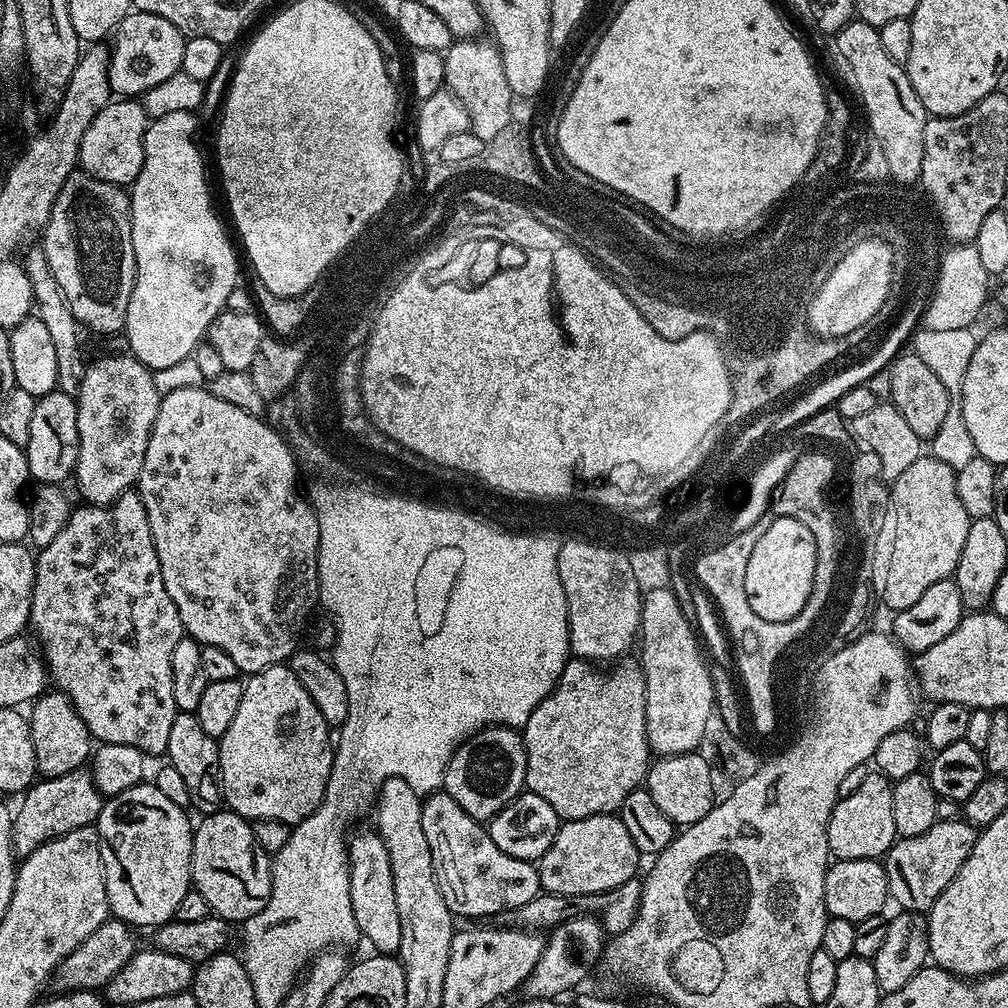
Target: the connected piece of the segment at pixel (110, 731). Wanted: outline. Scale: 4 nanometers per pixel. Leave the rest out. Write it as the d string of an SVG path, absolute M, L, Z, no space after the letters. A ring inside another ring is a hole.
M129 490L121 494L120 499L108 507L83 507L73 507L70 518L58 534L58 538L54 538L50 546L39 549L35 553L36 573L28 623L31 631L36 631L35 639L38 644L40 639L39 647L42 649L42 659L51 683L72 699L72 705L75 706L76 713L82 718L82 722L86 722L93 741L100 744L134 746L148 758L163 757L168 751L170 726L174 726L174 718L178 711L174 702L174 674L170 666L170 658L174 654L174 646L178 646L178 642L185 635L185 630L170 594L166 594L166 582L162 582L162 566L154 550L154 538L150 534L150 522L146 518L146 506L142 502L139 491Z

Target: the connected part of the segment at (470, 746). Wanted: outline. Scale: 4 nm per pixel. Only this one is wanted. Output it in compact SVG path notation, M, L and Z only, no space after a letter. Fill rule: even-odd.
M503 726L483 728L480 732L475 732L465 744L458 746L458 750L450 758L444 775L443 791L448 792L450 798L454 798L454 802L458 802L462 810L466 810L466 814L470 814L475 820L487 822L498 815L515 796L525 791L525 778L526 746L523 735L517 729Z

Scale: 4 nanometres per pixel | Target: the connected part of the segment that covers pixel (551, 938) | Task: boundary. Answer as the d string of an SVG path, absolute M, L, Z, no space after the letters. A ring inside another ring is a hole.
M595 915L573 916L566 923L558 925L549 933L542 956L534 970L524 980L523 997L529 1000L563 997L562 994L574 989L587 976L592 966L599 963L605 943L606 933Z

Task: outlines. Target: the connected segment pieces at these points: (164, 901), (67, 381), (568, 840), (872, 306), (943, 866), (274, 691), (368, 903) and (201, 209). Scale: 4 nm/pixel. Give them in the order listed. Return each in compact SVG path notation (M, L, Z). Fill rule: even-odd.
M152 782L135 784L130 790L122 790L122 794L105 799L104 808L100 812L100 817L96 819L94 827L100 836L100 857L102 858L102 866L104 867L108 907L115 919L124 921L125 924L136 930L141 930L140 928L155 930L175 917L178 910L178 902L182 902L182 898L186 898L192 882L192 834L194 824L193 821L188 821L188 814L185 809L174 806L174 802L170 802L170 798L166 798L166 794L162 794L162 790L158 790L155 783Z
M29 247L23 256L22 265L30 280L30 286L33 287L35 315L46 324L47 332L51 335L52 345L55 347L55 357L58 360L56 387L59 391L75 397L86 367L86 359L84 360L83 354L80 353L81 325L77 324L74 314L70 314L70 306L66 306L66 298L62 298L62 290L58 290L58 282L54 282L54 274L50 274L50 262L46 262L43 247Z
M619 815L566 820L561 823L554 842L550 842L550 850L546 850L546 854L538 861L540 887L545 893L553 896L589 896L609 892L637 875L636 867L639 866L640 860L642 861L642 854L634 846L634 838L630 838L626 826L622 826Z
M884 238L864 239L858 242L842 258L816 295L807 306L807 323L809 329L821 338L848 338L851 332L859 330L863 324L868 324L880 312L880 307L888 300L888 291L892 288L892 248Z
M940 818L934 826L930 826L930 830L926 830L926 834L897 839L882 857L891 903L906 912L927 913L942 890L950 886L954 874L962 870L962 862L966 862L970 850L974 850L977 835L978 829L963 818Z
M287 663L275 664L269 668L263 668L261 672L251 673L244 680L242 702L238 706L234 722L230 722L230 730L226 730L226 734L219 737L218 740L220 746L220 774L218 779L222 789L223 803L231 811L243 816L249 822L277 820L283 824L295 826L300 820L305 820L323 802L324 795L326 794L326 782L330 778L332 754L334 751L333 741L331 739L328 741L328 732L330 732L330 725L324 721L322 714L318 714L318 706L314 706L314 698L310 698L310 694L306 694L302 682L298 682L298 678L294 678L294 674L289 670Z
M353 831L347 837L348 869L350 870L350 906L354 906L354 922L358 922L361 937L373 944L375 951L380 954L399 953L402 942L402 925L398 922L398 902L394 899L394 874L390 874L390 856L382 842L379 832Z
M174 110L174 114L162 114L149 123L144 131L142 170L130 185L132 245L137 276L134 278L132 306L126 310L123 335L128 336L127 351L151 370L183 365L184 359L187 356L189 359L207 337L210 322L227 309L230 290L238 286L236 252L212 209L204 160L192 137L196 132L196 118L186 110Z

